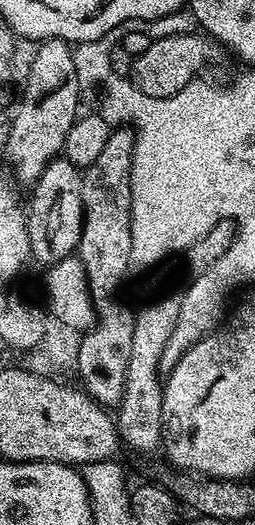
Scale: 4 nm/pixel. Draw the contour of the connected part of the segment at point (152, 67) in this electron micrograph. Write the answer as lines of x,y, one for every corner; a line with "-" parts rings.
178,32
175,36
162,36
151,39
148,50
134,57
132,83
134,87
148,98
172,98
172,94
180,94
184,86
188,86
205,70
224,55
224,49
216,40
205,34
194,32

